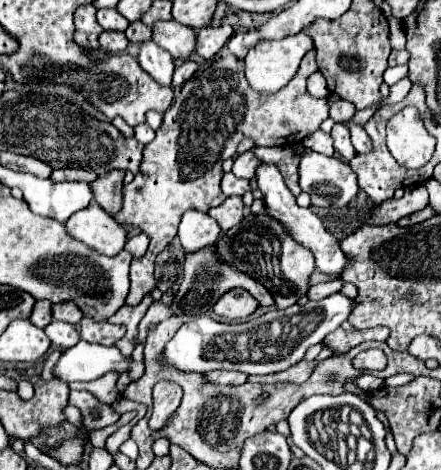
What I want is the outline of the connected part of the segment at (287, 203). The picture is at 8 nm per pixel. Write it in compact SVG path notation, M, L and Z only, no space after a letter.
M261 162L259 170L255 172L255 180L257 180L259 190L263 192L263 202L267 206L267 214L273 216L273 218L277 218L297 242L301 242L303 246L307 246L307 248L313 250L313 254L315 254L315 266L323 274L341 276L341 272L345 270L347 258L345 258L343 250L339 248L339 238L335 238L331 232L325 230L323 220L317 216L317 212L313 212L311 208L297 206L295 196L287 190L287 186L283 182L283 176L279 174L279 168L275 168L275 164L271 164L271 162Z

